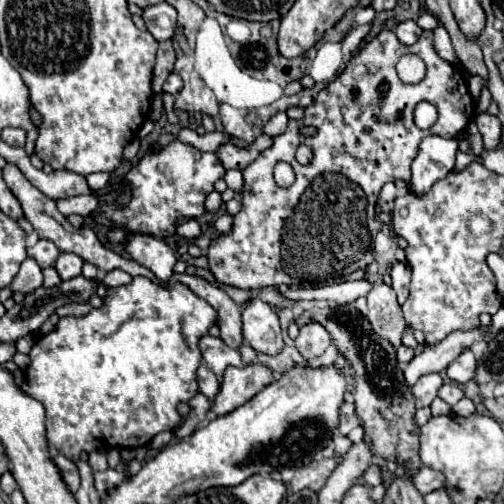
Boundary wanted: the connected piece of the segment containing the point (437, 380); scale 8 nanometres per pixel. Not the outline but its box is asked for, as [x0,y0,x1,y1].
[411,373,443,409]

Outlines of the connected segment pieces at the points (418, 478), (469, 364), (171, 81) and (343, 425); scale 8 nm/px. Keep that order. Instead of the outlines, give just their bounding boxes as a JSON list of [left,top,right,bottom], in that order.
[[413,467,443,495],[445,349,477,383],[163,73,183,95],[339,393,359,435]]

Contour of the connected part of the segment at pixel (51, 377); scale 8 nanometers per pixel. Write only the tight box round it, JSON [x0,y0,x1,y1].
[21,277,217,461]

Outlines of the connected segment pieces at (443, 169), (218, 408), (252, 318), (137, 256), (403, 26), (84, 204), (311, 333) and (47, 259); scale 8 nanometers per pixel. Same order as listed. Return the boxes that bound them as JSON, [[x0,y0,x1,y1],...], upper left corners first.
[[409,135,459,197],[211,365,273,415],[243,299,283,355],[125,233,177,283],[395,21,423,45],[59,195,99,217],[295,323,331,359],[27,239,61,269]]

